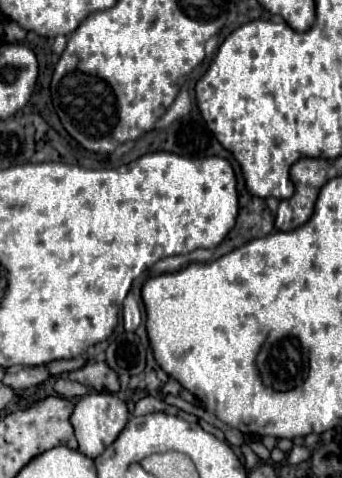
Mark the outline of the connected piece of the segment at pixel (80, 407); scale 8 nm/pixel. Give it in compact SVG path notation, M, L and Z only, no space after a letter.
M93 392L93 394L83 396L77 402L77 406L73 410L73 416L71 416L71 424L75 428L75 438L79 442L79 452L89 456L89 458L99 456L119 436L119 432L125 428L127 420L129 420L127 404L123 400L119 400L115 394Z

